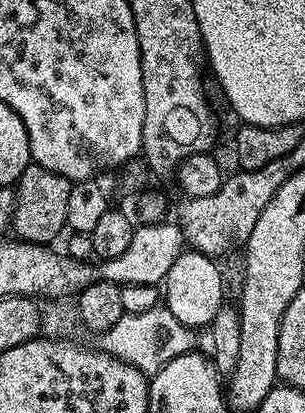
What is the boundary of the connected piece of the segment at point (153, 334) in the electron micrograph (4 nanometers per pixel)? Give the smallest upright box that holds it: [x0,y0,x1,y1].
[99,306,198,374]

